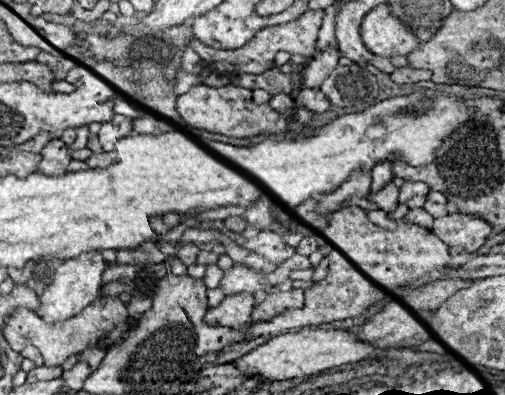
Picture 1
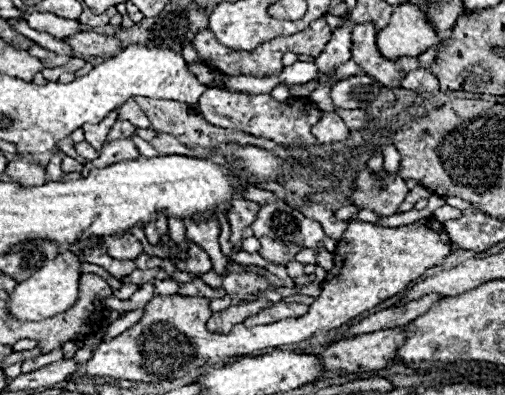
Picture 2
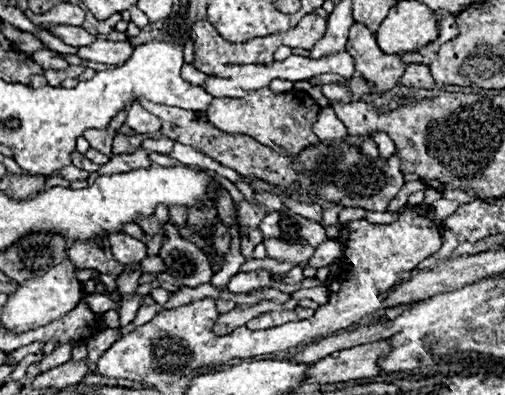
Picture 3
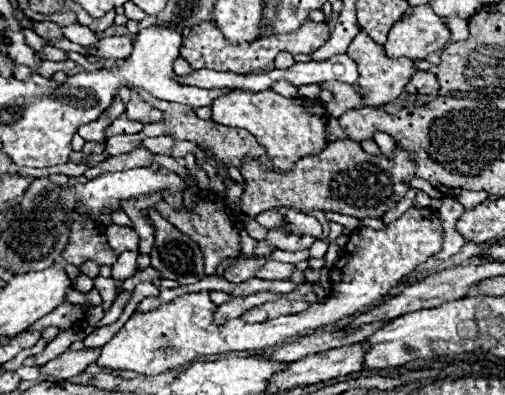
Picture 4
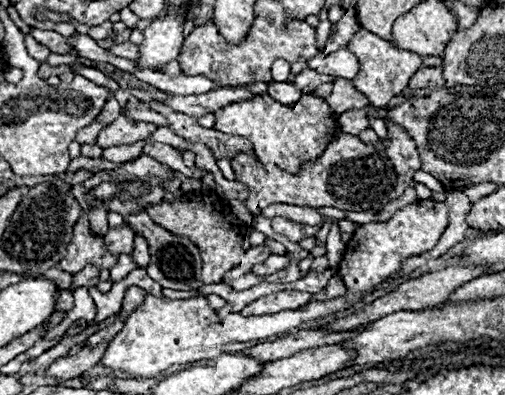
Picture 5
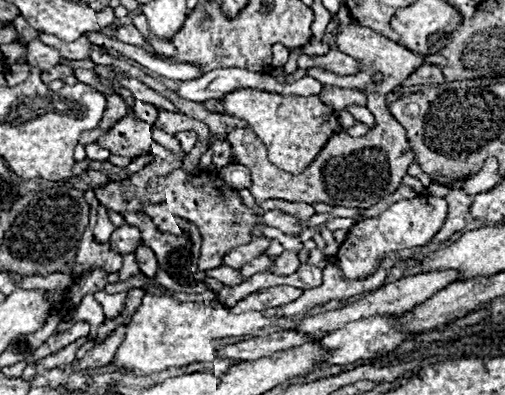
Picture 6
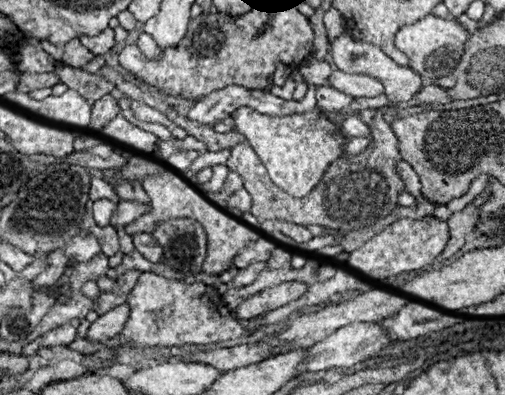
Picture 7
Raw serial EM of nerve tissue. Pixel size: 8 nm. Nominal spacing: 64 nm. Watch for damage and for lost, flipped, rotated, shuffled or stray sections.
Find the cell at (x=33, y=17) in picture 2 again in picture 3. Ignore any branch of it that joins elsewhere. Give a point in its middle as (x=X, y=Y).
(x=76, y=37)

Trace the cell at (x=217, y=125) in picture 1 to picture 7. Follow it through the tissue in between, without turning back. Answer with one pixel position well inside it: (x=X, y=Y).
(x=299, y=150)

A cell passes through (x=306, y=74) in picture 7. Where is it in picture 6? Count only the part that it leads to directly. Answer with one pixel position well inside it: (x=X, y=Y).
(x=314, y=49)

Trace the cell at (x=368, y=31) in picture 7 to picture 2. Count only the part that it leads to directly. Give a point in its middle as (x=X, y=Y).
(x=370, y=8)

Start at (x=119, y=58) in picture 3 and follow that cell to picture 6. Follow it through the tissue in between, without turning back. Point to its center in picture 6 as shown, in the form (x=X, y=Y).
(x=131, y=35)

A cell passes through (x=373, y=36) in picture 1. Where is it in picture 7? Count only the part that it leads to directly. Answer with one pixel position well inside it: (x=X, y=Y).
(x=435, y=45)

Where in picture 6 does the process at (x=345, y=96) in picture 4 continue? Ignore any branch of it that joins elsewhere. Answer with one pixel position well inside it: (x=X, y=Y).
(x=338, y=100)

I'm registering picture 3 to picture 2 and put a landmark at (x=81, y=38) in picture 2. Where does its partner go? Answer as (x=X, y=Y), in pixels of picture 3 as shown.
(x=85, y=44)

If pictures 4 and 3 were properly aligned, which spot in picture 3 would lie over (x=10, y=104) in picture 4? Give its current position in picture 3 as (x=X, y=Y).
(x=14, y=110)

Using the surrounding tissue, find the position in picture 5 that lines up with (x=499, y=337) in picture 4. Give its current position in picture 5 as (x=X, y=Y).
(x=501, y=331)

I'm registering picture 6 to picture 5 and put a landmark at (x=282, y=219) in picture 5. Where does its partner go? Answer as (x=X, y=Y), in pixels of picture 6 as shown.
(x=277, y=215)

